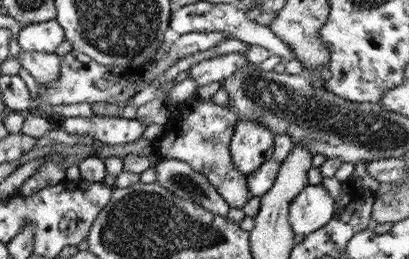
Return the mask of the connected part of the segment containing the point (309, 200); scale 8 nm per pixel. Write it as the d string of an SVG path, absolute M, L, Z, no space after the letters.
M306 184L289 203L290 229L294 235L305 236L326 225L335 209L335 203L321 184Z

